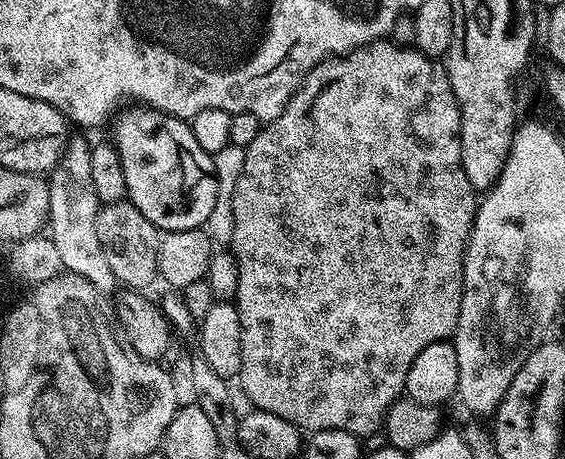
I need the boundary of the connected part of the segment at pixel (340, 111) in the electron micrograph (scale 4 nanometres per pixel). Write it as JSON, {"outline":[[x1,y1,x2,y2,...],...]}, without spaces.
{"outline":[[390,39,375,41,371,45,362,45,352,53,344,53,342,57,328,57,317,67,305,75,305,79,299,84,299,89,289,99,285,111,277,115,277,119,266,122,260,128,257,139,245,147,245,167,241,167,241,179,237,179,237,187,233,187,233,239,229,249,237,259,237,295,234,306,241,319,241,367,237,384,243,388,243,393,252,402,256,409,264,409,273,415,281,415,281,419,289,419,299,429,304,431,316,431,321,429,336,429,352,433,355,437,366,439,370,433,379,433,383,424,383,417,394,401,404,396,407,387,409,367,413,367,413,359,438,341,445,341,455,336,457,319,461,315,461,295,463,294,463,252,467,249,467,240,471,234,471,224,475,222,475,210,477,208,477,191,469,183,469,175,465,175,465,167,461,163,461,135,459,134,459,104,453,95,453,87,449,83,449,75,446,68,438,60,432,59,420,53,418,49,403,48,395,45]]}

